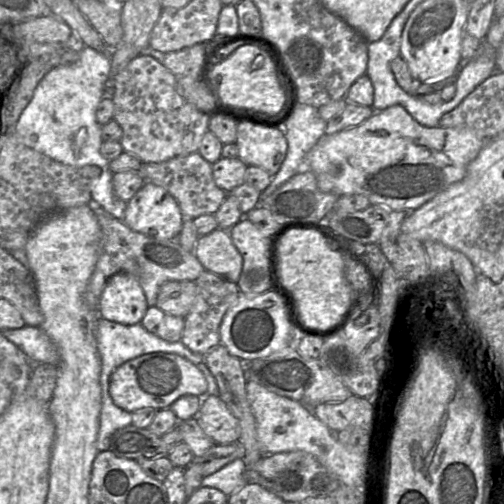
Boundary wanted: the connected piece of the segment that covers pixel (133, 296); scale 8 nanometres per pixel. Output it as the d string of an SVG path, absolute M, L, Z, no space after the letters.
M129 272L111 276L100 296L98 315L123 325L139 324L149 308L142 287Z

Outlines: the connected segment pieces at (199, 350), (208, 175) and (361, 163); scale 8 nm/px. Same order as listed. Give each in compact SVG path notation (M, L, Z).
M210 271L203 273L195 280L196 297L194 303L185 317L184 329L180 341L196 354L207 354L212 348L221 344L220 325L222 319L239 296L236 283L223 278Z
M199 152L177 156L160 163L142 163L140 174L146 182L167 190L177 201L185 218L194 219L204 214L214 215L227 195L213 180L212 164Z
M392 105L374 114L362 124L335 134L324 134L307 154L302 170L312 171L323 192L337 196L360 194L372 205L387 206L395 211L411 212L451 184L461 181L468 164L474 160L487 140L468 128L425 127L418 123L401 105Z

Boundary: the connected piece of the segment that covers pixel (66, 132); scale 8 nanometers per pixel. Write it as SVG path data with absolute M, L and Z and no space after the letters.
M85 46L75 63L55 67L41 79L13 131L28 147L57 162L73 167L98 166L101 174L91 183L93 208L96 205L108 214L122 218L122 204L113 192L110 161L100 152L103 142L102 125L96 119L97 107L105 96L109 81L111 82L109 54Z

